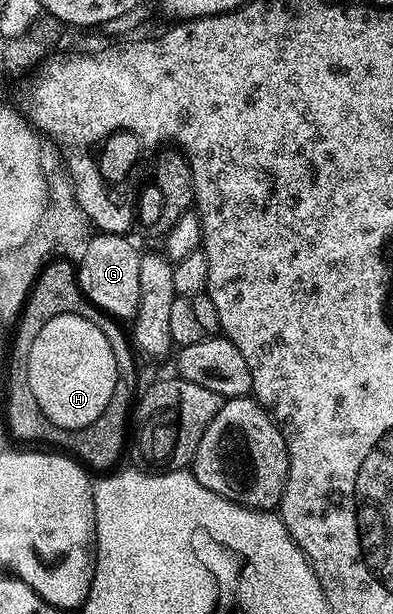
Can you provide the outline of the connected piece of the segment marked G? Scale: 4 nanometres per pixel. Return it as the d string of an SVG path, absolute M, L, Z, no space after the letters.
M93 233L86 244L86 252L78 258L78 277L82 292L99 310L117 320L135 318L140 299L138 264L142 254L141 251L136 251L136 246L130 239L131 237L122 234Z

